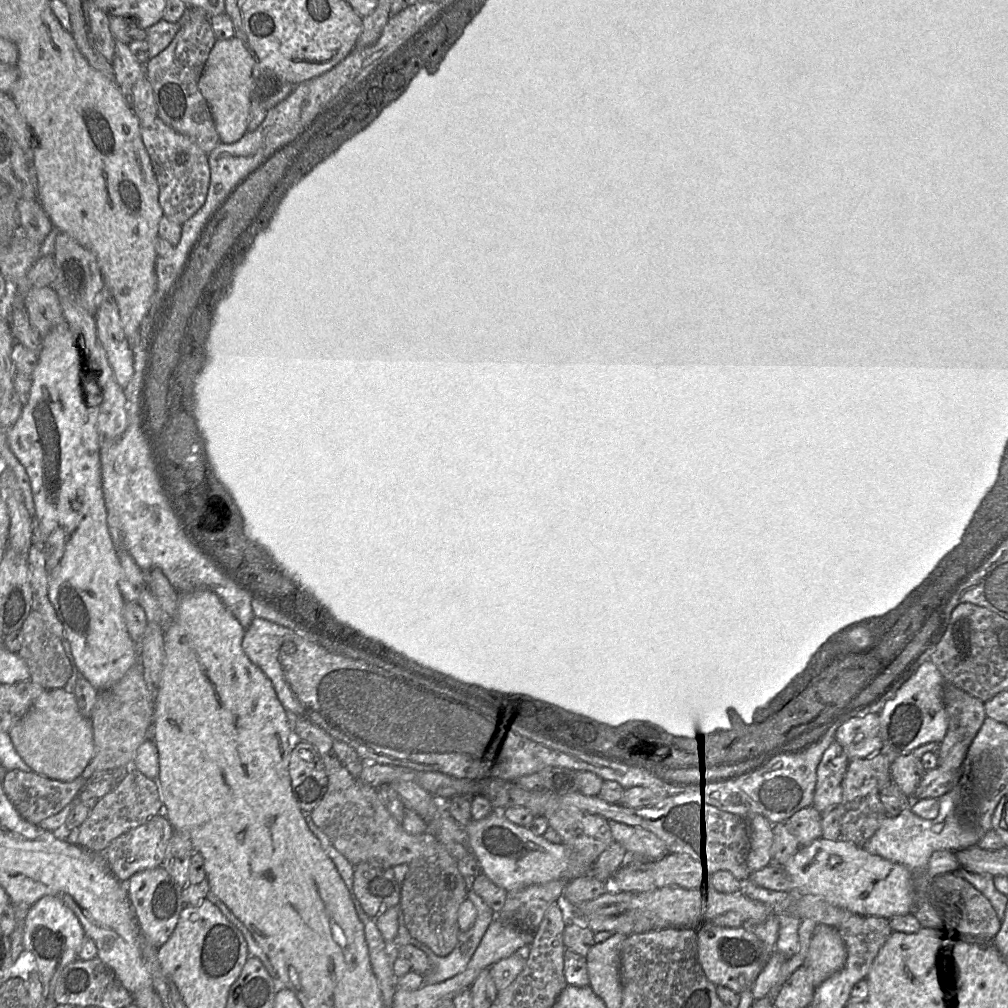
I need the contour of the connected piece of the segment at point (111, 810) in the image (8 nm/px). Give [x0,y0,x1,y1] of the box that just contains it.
[65,767,162,854]

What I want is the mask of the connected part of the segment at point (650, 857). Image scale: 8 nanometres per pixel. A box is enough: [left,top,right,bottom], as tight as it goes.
[609,821,668,863]

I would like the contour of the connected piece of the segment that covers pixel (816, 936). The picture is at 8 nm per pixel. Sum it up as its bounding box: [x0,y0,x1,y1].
[803,924,847,987]

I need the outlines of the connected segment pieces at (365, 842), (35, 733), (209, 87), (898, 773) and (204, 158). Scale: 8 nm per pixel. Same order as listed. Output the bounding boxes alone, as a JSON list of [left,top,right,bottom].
[[292,718,442,869],[9,688,94,780],[198,37,256,144],[890,754,924,799],[140,117,210,225]]

